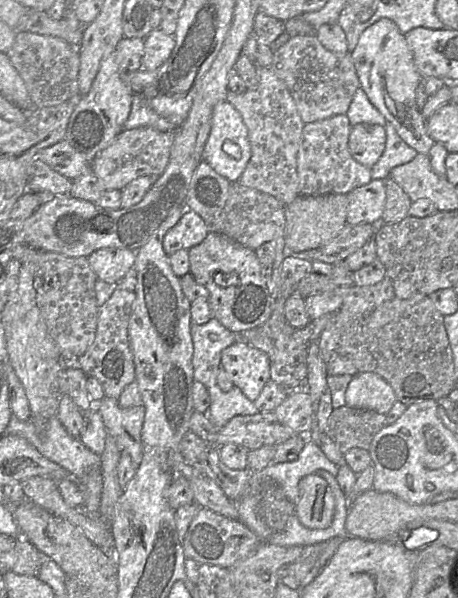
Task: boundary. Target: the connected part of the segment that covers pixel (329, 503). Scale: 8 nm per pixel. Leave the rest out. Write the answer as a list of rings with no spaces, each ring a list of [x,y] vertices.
[[[317,473],[303,477],[298,484],[295,514],[300,522],[312,529],[324,529],[331,525],[336,504],[331,486]]]

